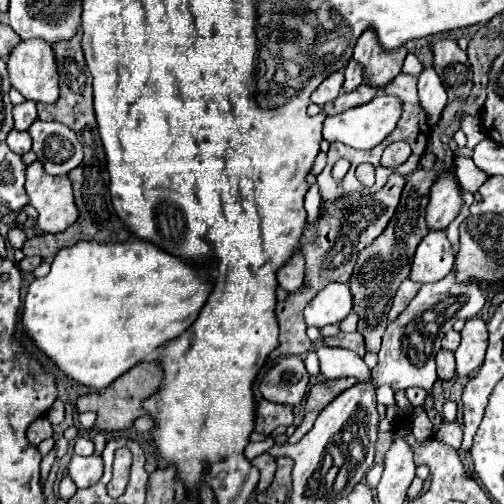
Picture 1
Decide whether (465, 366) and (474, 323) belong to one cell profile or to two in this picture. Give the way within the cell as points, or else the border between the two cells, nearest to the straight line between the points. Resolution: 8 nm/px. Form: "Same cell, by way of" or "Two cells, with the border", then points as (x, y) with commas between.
Same cell, by way of (464, 345)

